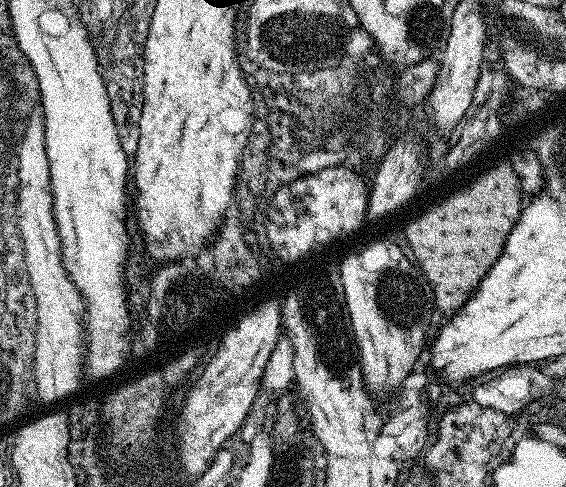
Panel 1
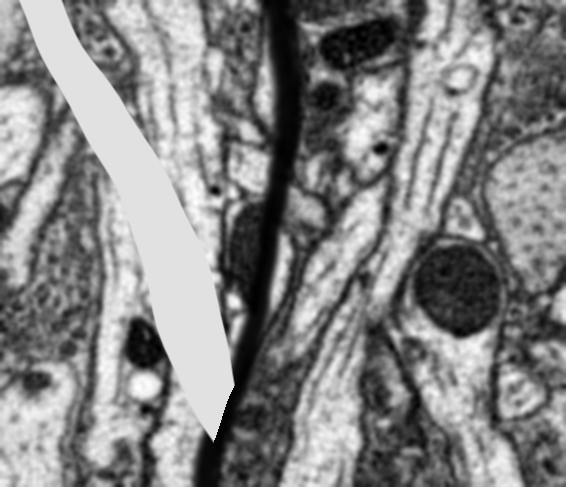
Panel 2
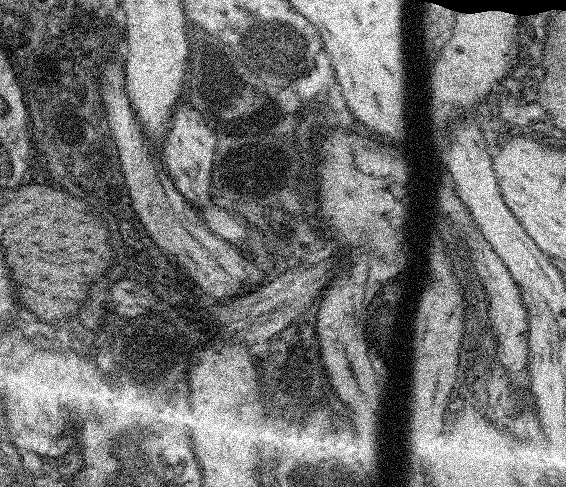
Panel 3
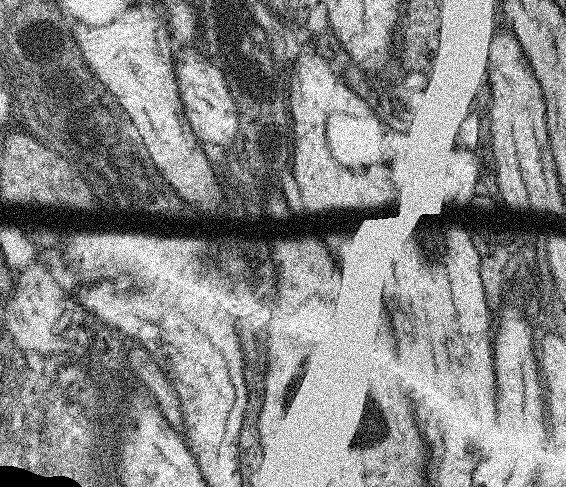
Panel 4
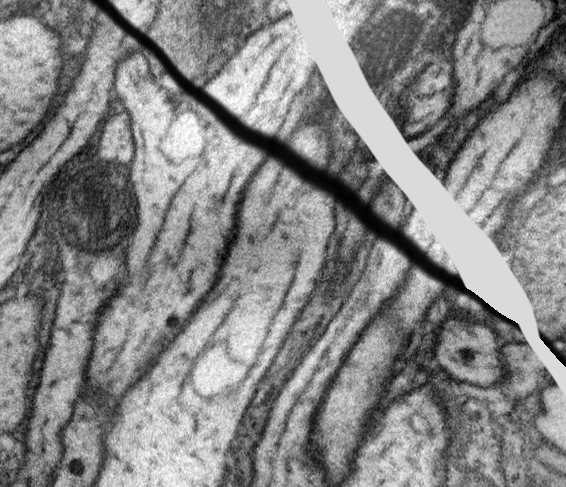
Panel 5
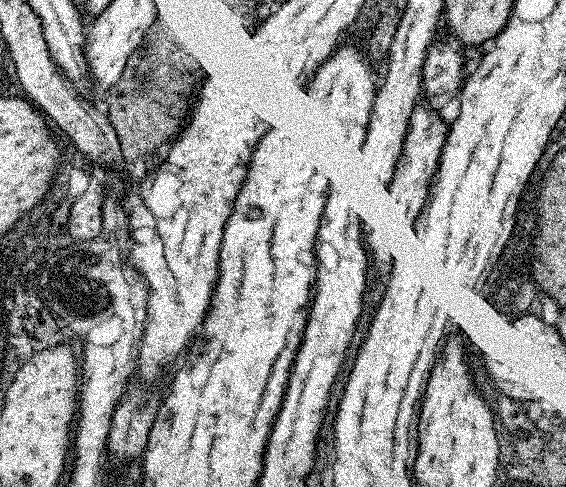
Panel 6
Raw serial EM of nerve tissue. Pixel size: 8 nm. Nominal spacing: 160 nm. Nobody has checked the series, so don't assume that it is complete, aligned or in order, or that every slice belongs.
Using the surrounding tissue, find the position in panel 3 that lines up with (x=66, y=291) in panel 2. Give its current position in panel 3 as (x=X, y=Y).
(x=495, y=361)

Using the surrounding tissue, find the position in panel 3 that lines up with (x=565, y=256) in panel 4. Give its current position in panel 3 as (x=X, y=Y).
(x=493, y=319)

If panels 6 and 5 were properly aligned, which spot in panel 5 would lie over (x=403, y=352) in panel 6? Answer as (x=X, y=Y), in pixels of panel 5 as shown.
(x=392, y=331)

